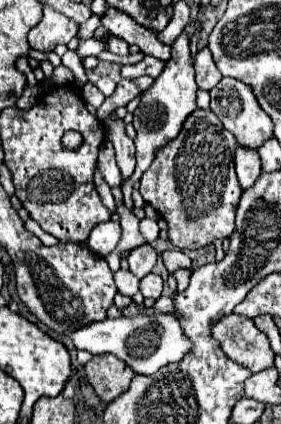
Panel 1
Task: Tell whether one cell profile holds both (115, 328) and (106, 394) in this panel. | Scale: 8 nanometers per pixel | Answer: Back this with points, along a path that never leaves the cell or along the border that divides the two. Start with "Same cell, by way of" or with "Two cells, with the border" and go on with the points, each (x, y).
Two cells, with the border (93, 356), (105, 354), (115, 355), (118, 359), (120, 359), (121, 362), (124, 362), (126, 365), (128, 365), (128, 367), (131, 367), (135, 375)

